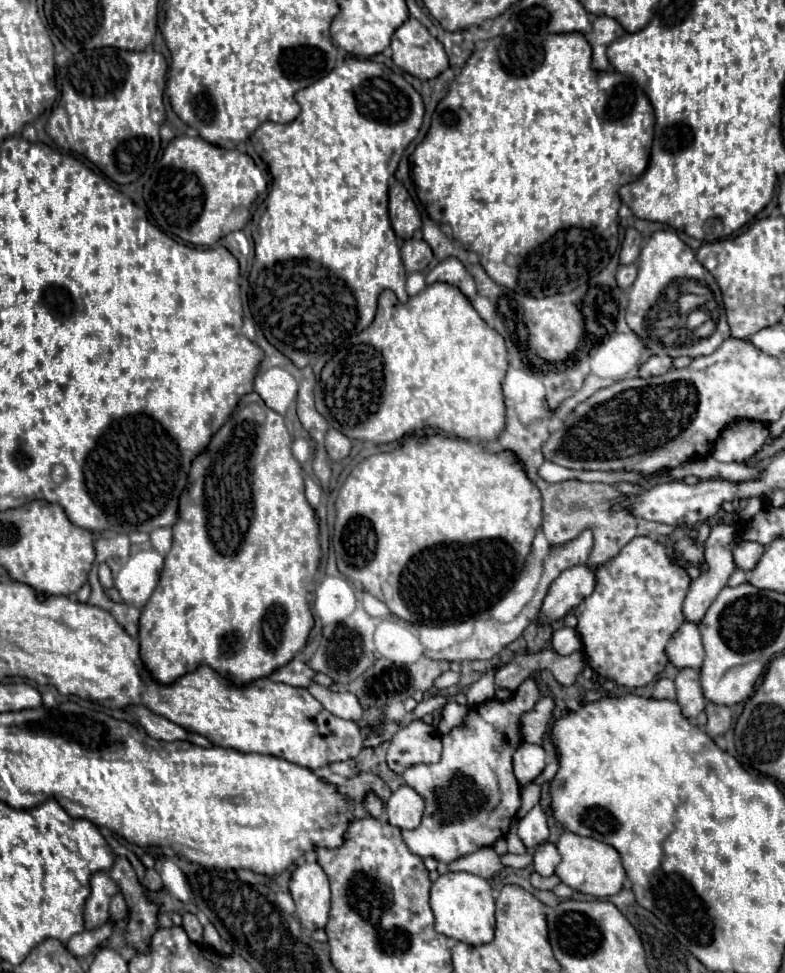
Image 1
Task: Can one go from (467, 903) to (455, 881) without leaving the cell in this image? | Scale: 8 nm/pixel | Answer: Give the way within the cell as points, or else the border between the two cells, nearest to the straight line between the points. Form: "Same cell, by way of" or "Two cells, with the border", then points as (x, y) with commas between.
Same cell, by way of (462, 892)

